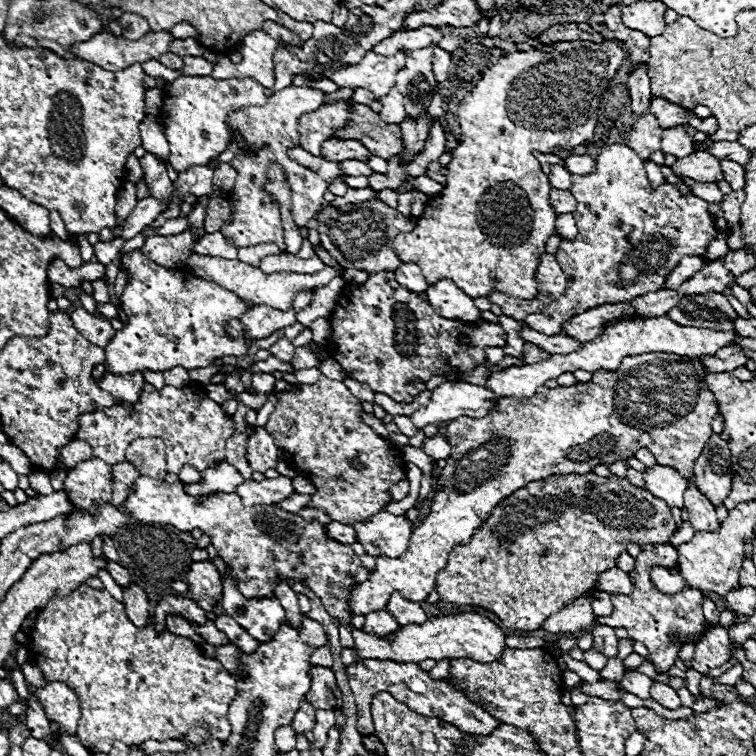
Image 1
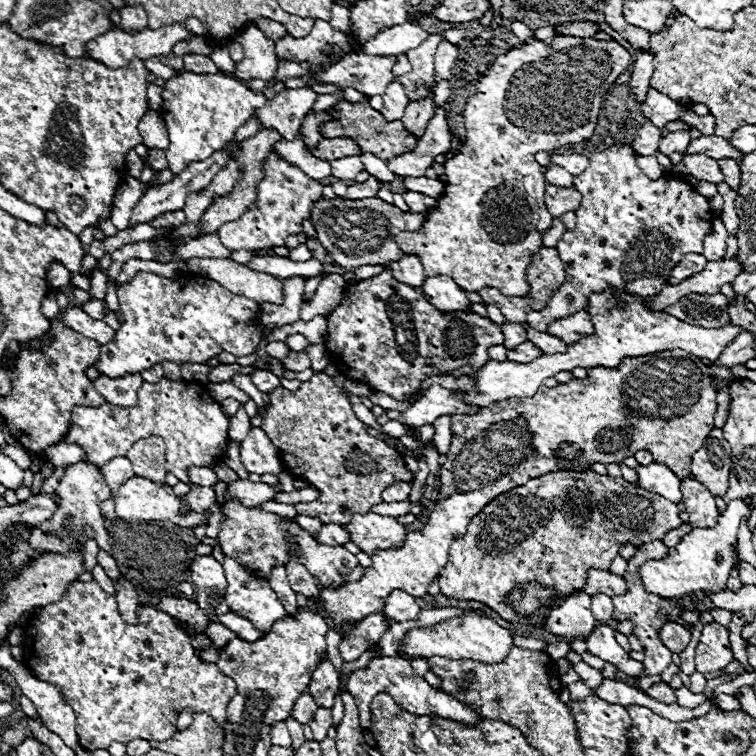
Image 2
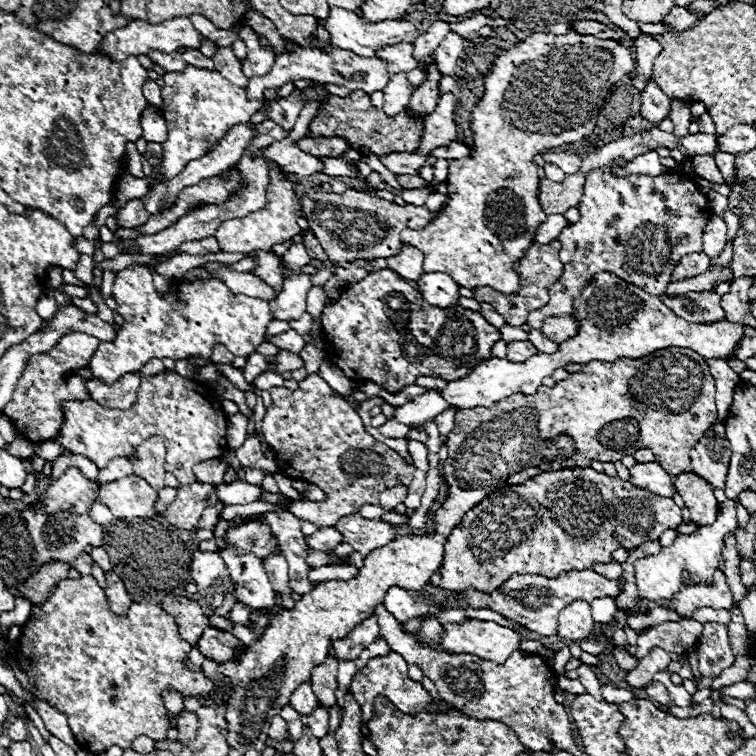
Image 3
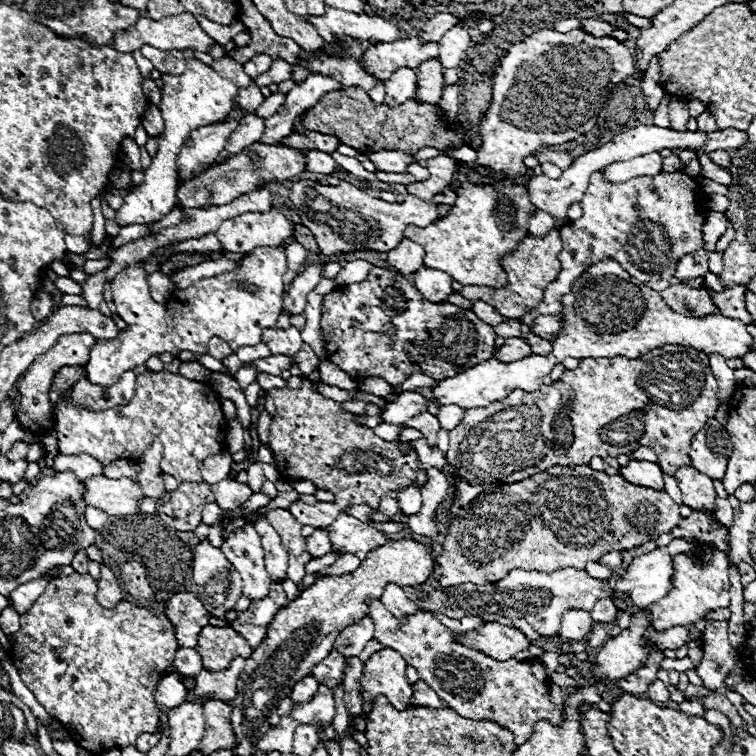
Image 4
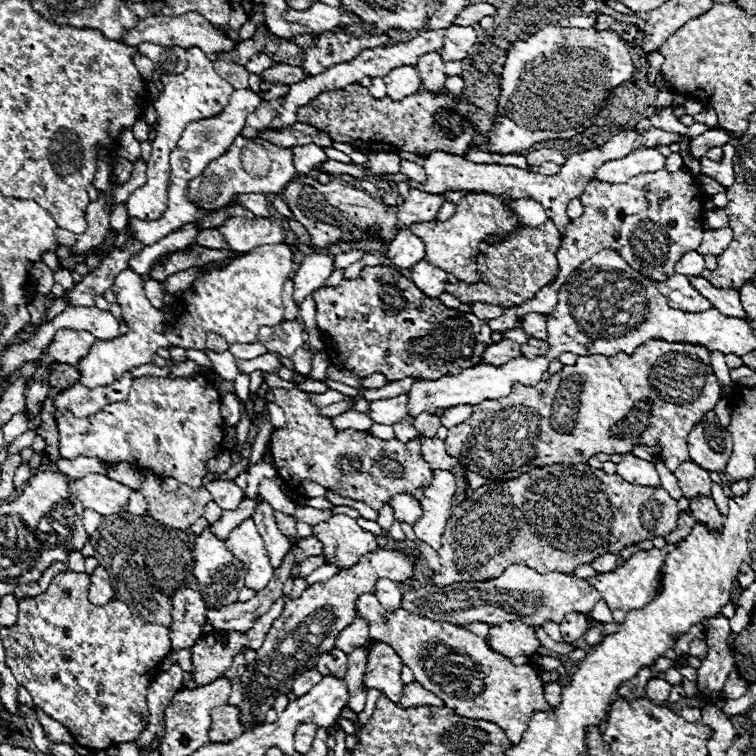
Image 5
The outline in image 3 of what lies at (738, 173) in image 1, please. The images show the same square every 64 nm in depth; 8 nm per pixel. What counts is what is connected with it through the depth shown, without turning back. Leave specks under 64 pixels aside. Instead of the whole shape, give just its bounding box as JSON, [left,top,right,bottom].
[714,152,734,184]

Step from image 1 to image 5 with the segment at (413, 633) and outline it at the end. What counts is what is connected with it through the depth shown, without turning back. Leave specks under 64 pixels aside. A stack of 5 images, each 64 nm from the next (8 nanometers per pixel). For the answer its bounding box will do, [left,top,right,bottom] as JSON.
[486,620,542,658]

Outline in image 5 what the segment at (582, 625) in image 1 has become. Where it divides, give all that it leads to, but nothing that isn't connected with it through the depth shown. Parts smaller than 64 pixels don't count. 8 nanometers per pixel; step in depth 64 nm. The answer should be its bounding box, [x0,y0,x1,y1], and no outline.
[560,612,588,644]

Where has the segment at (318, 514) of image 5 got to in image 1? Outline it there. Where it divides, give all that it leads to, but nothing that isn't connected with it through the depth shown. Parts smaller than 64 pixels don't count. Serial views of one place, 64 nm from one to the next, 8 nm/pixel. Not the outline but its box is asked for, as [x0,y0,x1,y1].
[264,376,406,524]

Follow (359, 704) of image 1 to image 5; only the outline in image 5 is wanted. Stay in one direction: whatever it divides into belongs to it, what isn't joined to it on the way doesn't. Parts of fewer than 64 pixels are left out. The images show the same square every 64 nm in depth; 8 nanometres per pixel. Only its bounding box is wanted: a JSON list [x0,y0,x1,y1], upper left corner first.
[364,642,402,702]

